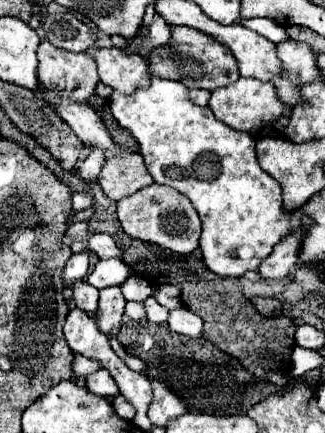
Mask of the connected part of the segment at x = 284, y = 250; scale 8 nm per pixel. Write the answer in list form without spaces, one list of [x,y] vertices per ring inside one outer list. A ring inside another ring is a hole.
[[[295,230],[291,236],[283,238],[273,252],[269,254],[269,258],[265,258],[261,262],[261,266],[257,268],[261,280],[279,280],[289,276],[291,268],[297,264],[297,256],[301,250],[301,230]]]

